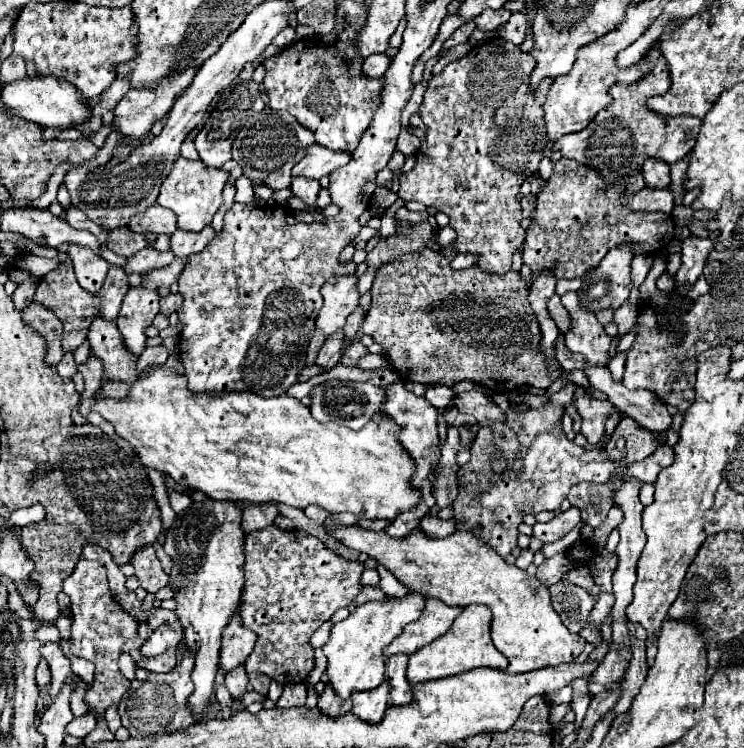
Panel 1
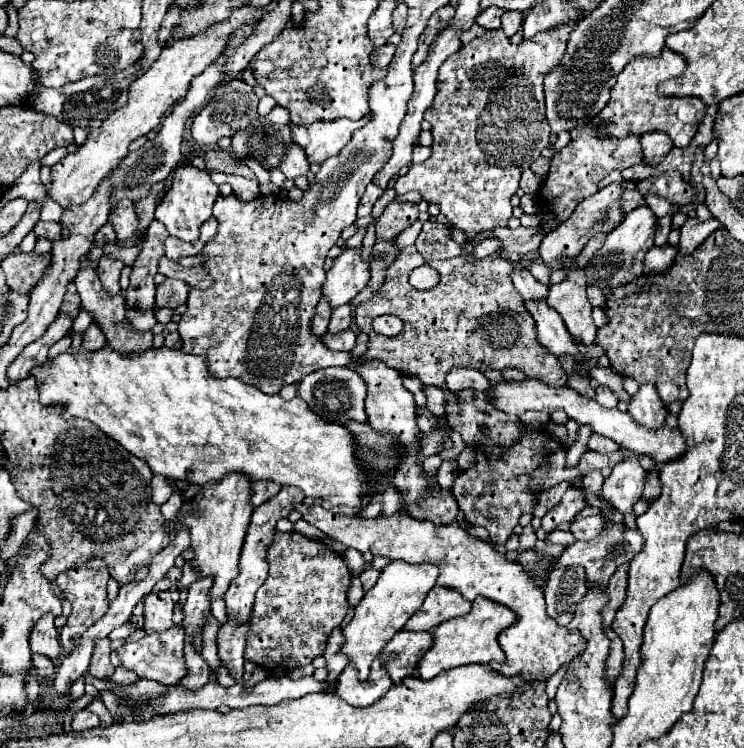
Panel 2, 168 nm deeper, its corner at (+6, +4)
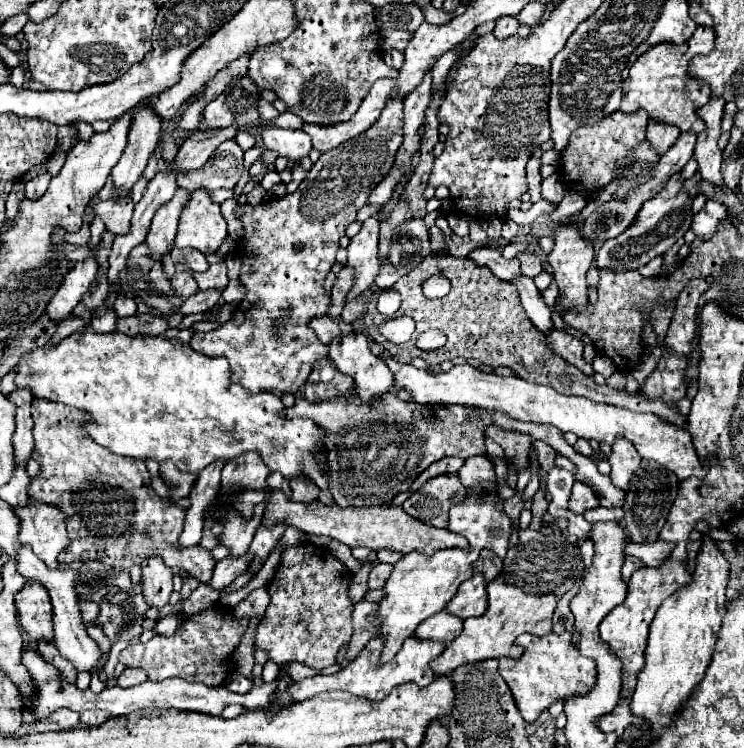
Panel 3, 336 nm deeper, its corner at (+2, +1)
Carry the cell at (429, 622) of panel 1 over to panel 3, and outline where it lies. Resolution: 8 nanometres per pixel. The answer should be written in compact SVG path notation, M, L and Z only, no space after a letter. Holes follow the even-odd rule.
M475 572L473 578L465 580L459 586L459 592L449 602L447 610L451 610L453 614L457 614L463 620L467 620L471 616L481 616L487 610L487 590L485 590L485 586L487 586L487 582L485 582L483 574Z

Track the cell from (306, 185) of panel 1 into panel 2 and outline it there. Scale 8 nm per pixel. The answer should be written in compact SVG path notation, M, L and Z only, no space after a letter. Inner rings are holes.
M297 145L289 147L289 151L287 151L285 159L281 161L281 167L279 167L279 169L281 169L281 171L285 173L285 177L291 179L291 181L295 181L295 179L301 177L301 175L307 175L307 173L309 173L309 163L307 163L305 153L301 151L301 147L297 147Z

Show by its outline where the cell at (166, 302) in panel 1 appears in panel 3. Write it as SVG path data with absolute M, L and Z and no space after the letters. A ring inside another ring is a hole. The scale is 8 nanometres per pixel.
M185 270L185 272L175 272L173 276L173 290L177 290L177 296L181 296L183 300L187 300L189 296L197 294L197 282L193 278L193 272L191 270Z

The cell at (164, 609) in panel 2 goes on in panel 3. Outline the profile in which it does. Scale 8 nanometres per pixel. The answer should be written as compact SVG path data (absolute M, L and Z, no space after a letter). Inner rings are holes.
M147 558L141 562L141 584L143 584L143 596L149 602L149 606L163 608L169 602L169 596L173 592L173 570L165 566L161 558Z

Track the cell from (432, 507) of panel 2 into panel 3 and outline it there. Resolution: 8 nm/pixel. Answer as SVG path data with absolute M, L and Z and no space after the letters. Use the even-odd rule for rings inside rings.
M439 474L413 492L403 502L403 508L407 514L429 526L445 528L449 520L449 508L461 500L465 500L465 488L461 486L459 476Z

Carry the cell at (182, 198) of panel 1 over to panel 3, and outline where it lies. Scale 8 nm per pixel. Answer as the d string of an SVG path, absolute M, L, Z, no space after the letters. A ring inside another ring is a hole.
M195 190L189 206L185 206L175 248L195 248L203 254L213 254L227 238L227 222L221 216L219 204L213 204L207 190Z

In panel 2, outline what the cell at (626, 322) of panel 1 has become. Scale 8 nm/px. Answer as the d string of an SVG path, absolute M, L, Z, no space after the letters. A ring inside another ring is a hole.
M565 261L563 267L569 271L569 279L549 287L547 305L563 317L565 327L575 341L581 341L583 347L595 347L597 327L591 319L593 307L585 295L585 273L583 269L575 269L573 261Z

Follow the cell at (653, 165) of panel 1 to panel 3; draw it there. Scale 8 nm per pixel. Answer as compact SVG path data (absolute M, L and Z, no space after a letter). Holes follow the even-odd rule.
M649 120L649 124L647 124L647 140L657 148L659 154L665 154L665 150L669 150L669 146L673 146L673 142L677 140L679 134L681 134L681 130L677 126L669 126L665 122Z

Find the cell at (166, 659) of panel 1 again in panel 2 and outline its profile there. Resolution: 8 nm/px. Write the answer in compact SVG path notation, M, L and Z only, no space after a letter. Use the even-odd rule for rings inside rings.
M171 627L169 631L163 631L161 635L145 635L137 643L125 643L119 647L119 659L125 669L135 671L143 679L153 679L159 683L173 685L185 675L185 659L183 659L183 635L179 627Z

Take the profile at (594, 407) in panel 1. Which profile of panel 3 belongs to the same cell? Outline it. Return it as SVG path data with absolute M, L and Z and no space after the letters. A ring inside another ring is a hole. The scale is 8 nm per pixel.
M551 328L549 332L545 332L545 342L547 346L557 354L561 356L563 360L567 360L569 364L577 366L581 372L593 376L593 368L591 364L587 364L583 360L583 342L571 334L567 334L565 330L557 330L557 328Z

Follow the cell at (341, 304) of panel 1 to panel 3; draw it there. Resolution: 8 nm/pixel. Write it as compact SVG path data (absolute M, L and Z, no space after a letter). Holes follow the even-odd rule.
M377 214L367 218L357 232L357 236L351 238L351 244L347 246L347 266L353 266L357 270L357 278L353 284L353 290L349 292L349 300L361 296L375 280L379 272L379 254L377 254L377 244L379 244L379 218Z

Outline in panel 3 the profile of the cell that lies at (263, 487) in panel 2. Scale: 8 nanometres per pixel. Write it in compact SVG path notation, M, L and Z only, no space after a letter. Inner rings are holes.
M273 472L273 474L269 476L267 484L269 484L269 488L273 488L273 490L283 490L287 496L291 494L291 488L289 488L289 480L287 480L283 474L277 474L277 472Z

